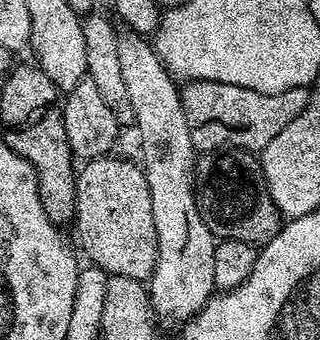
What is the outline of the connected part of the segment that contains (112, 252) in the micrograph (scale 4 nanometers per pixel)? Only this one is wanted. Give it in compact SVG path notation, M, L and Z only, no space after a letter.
M104 157L88 159L78 168L75 177L75 217L73 228L90 262L111 277L150 280L157 261L157 229L153 225L153 201L149 198L149 181L138 162Z

